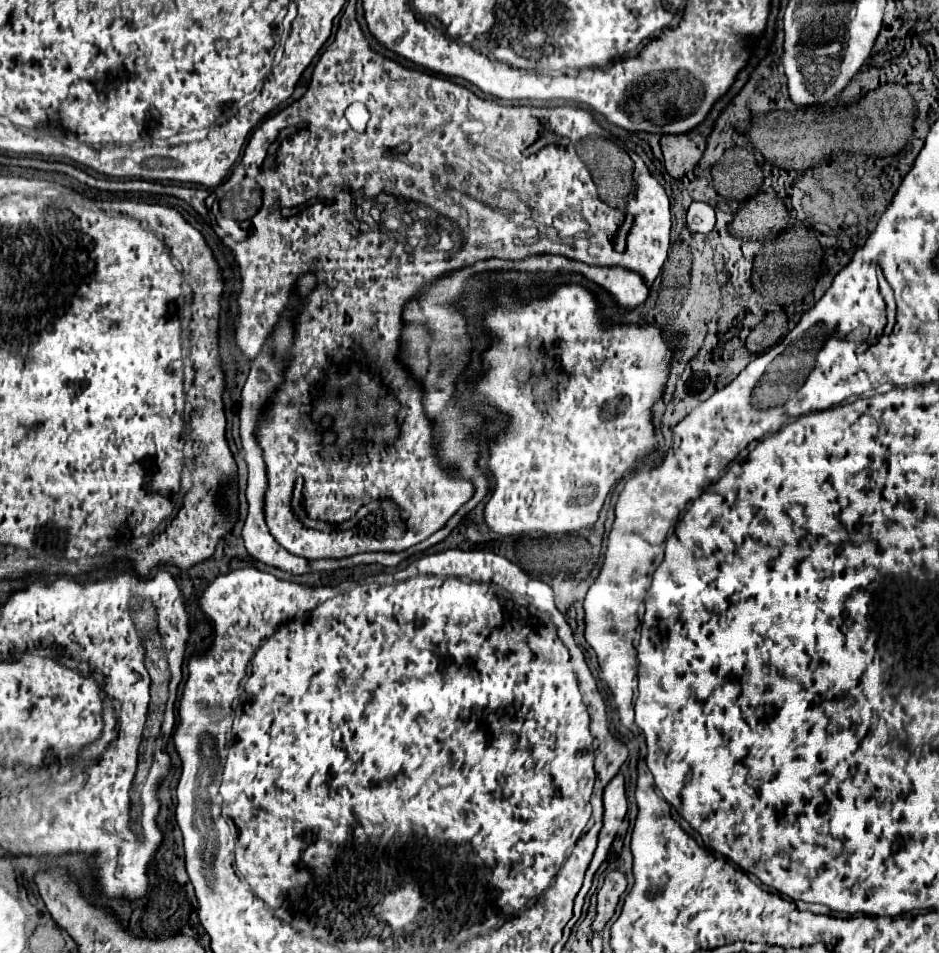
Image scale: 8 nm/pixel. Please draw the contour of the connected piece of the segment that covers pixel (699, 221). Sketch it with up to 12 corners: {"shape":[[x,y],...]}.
{"shape":[[694,201],[688,209],[688,229],[710,233],[714,207]]}

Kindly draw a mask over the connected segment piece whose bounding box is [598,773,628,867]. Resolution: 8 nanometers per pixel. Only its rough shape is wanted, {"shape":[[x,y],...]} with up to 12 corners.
{"shape":[[624,775],[604,789],[604,827],[598,867],[604,863],[626,811]]}

